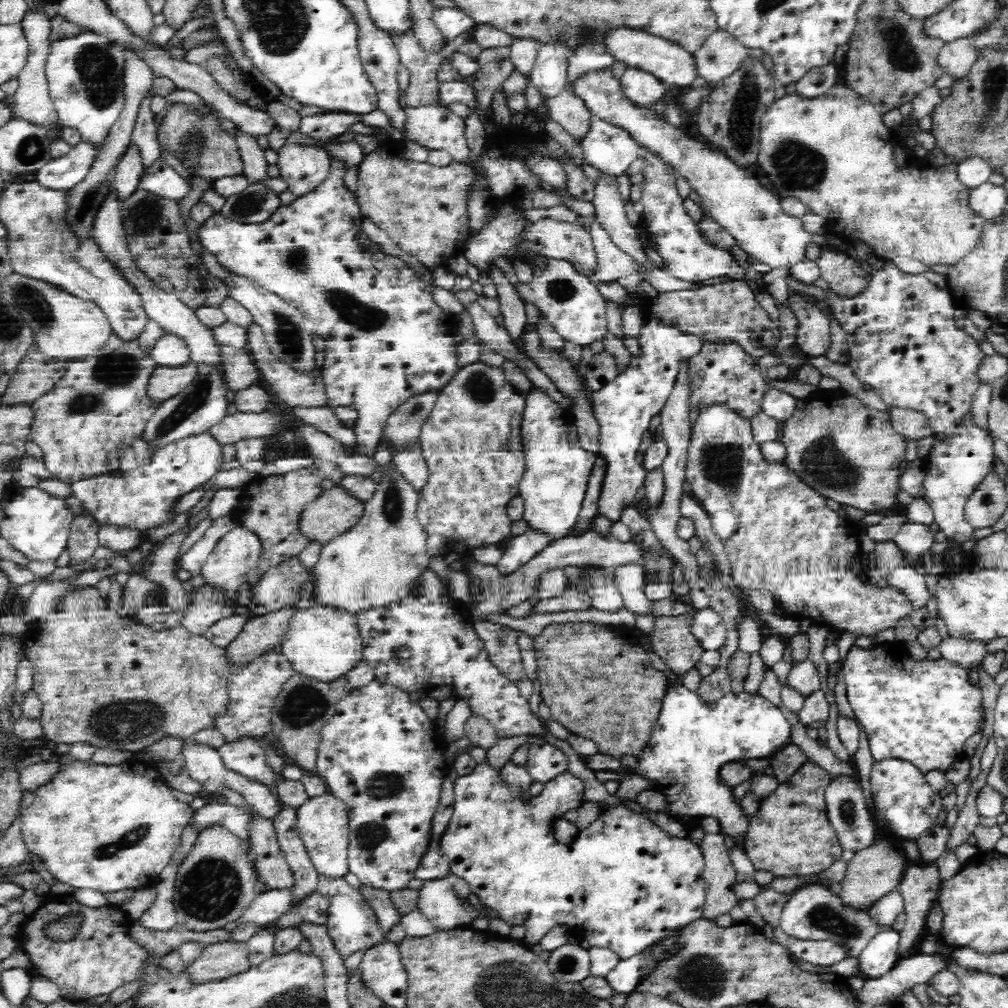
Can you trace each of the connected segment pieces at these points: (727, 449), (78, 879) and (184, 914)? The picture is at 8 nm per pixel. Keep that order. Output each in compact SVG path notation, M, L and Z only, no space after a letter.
M722 405L712 406L710 409L702 410L698 416L696 425L689 442L689 450L687 452L687 466L685 470L685 481L692 485L690 493L700 501L702 508L706 511L706 514L711 520L713 531L715 535L722 540L729 564L731 566L731 578L735 587L756 589L756 590L768 590L778 602L778 607L787 616L794 618L810 618L815 622L830 625L836 625L840 627L843 632L854 634L856 637L862 635L873 636L877 632L891 629L893 630L896 623L900 618L909 616L912 612L911 602L904 598L903 592L887 586L886 584L874 584L870 582L862 582L864 574L858 570L860 568L860 562L858 562L858 554L863 555L859 537L850 536L849 528L851 524L848 524L844 520L844 516L841 512L832 511L826 505L826 498L822 497L818 491L810 486L807 486L801 479L787 466L782 463L768 463L762 457L760 453L760 444L754 441L751 424L744 419L734 415L734 412L728 411L726 407Z
M59 755L58 761L62 761L62 772L58 772L50 782L40 785L28 797L26 804L21 810L20 828L25 847L32 856L36 856L48 874L53 878L60 880L62 884L68 884L76 890L95 890L108 894L108 892L120 892L126 889L146 889L155 887L158 881L158 875L164 870L164 867L171 861L175 848L179 845L180 835L184 827L190 822L195 814L190 805L184 803L174 796L173 789L169 787L162 779L158 768L148 766L139 762L136 758L122 762L116 765L94 764L88 761L71 760L67 755Z
M212 823L199 833L192 850L182 860L173 894L177 924L193 932L223 929L257 898L255 874L243 844L220 823Z

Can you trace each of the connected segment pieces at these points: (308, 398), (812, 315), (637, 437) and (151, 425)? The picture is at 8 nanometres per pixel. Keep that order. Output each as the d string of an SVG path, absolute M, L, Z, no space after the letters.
M252 321L247 326L247 352L252 355L254 364L260 371L260 382L268 391L272 393L277 402L284 402L291 409L328 409L328 397L326 396L325 386L321 377L320 370L314 374L296 374L285 364L278 362L278 359L271 353L270 347L266 344L262 327Z
M790 292L788 301L800 321L796 344L808 357L824 356L831 345L831 328L822 304L810 304L794 292Z
M642 297L640 305L644 307L644 320L638 346L640 352L631 356L627 365L607 382L602 390L591 394L594 419L600 427L599 452L608 462L608 475L604 480L602 497L598 514L616 522L619 520L619 510L624 505L633 504L633 497L645 482L647 472L640 463L640 444L644 434L648 432L650 422L661 416L666 402L672 394L672 388L680 374L680 364L695 354L702 346L701 339L693 334L682 331L676 323L666 323L664 318L654 313L653 298Z
M221 358L217 365L208 365L204 362L197 362L195 365L197 373L192 382L176 396L159 403L152 418L146 422L141 439L146 442L150 452L156 453L166 446L203 434L212 426L222 422L228 415L229 403L226 392L229 387L226 386L224 364Z

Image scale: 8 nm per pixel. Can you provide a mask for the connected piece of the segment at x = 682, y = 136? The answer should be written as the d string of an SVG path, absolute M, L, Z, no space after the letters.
M609 69L586 74L581 80L578 80L570 86L570 90L576 95L580 95L586 107L590 109L592 115L596 115L606 122L616 123L618 126L632 133L632 137L640 143L641 147L658 153L666 163L670 163L676 172L688 180L692 191L696 191L703 200L705 213L718 223L726 233L728 233L735 242L735 246L744 250L752 260L770 266L771 270L776 268L792 268L800 262L807 260L806 246L808 244L818 244L822 246L830 241L829 232L823 234L810 234L804 229L803 221L798 217L792 217L783 211L780 197L765 189L758 183L758 174L748 172L748 170L740 170L734 162L726 158L723 154L715 150L708 150L707 145L696 137L688 136L686 126L676 128L668 121L661 120L659 116L655 116L648 108L638 108L631 104L630 101L623 98L622 89L619 85L619 79L612 74Z

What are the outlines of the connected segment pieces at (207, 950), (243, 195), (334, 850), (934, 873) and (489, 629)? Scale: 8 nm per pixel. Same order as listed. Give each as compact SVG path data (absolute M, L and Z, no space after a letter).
M224 941L204 947L202 954L193 963L186 966L186 974L191 984L206 984L221 981L249 970L248 951L246 942Z
M249 184L246 190L225 199L220 214L244 224L262 224L283 205L278 194L261 184Z
M332 793L308 798L297 812L298 834L302 839L306 852L314 865L315 872L327 880L346 878L349 872L349 816L345 804Z
M907 861L898 891L903 897L907 920L900 934L898 961L915 953L920 935L925 934L925 920L938 898L941 878L935 865Z
M490 621L474 622L474 628L484 641L493 665L514 684L523 678L522 654L516 641L516 631Z

